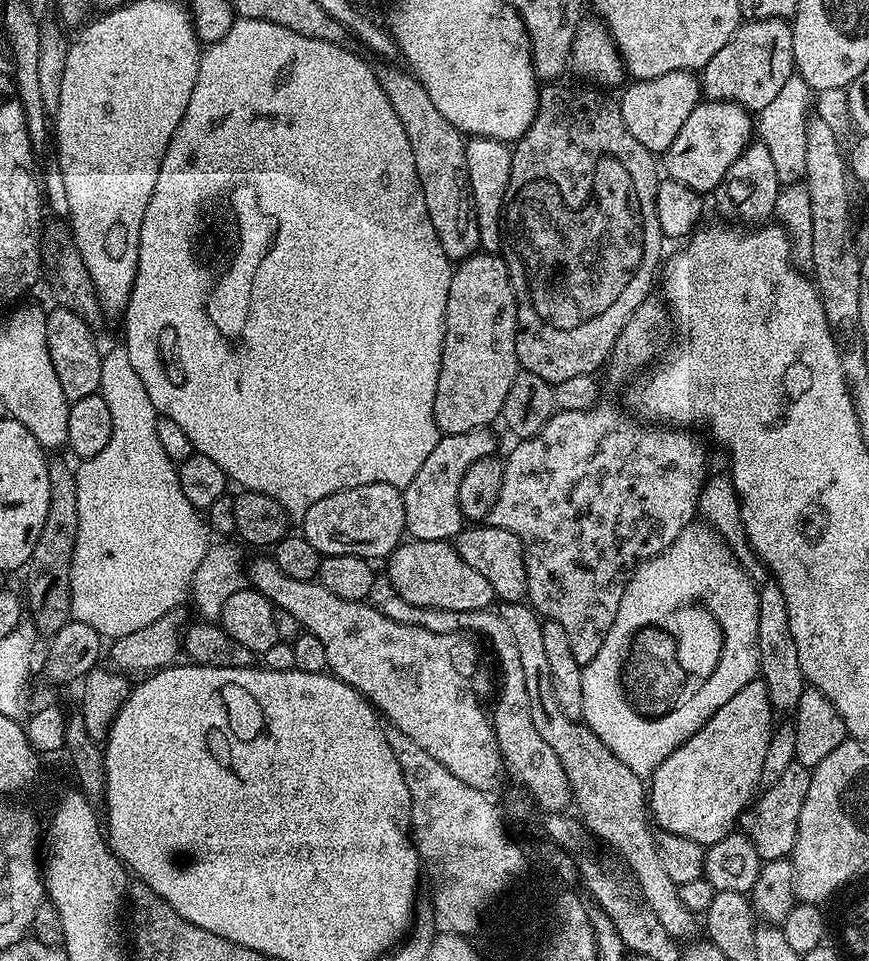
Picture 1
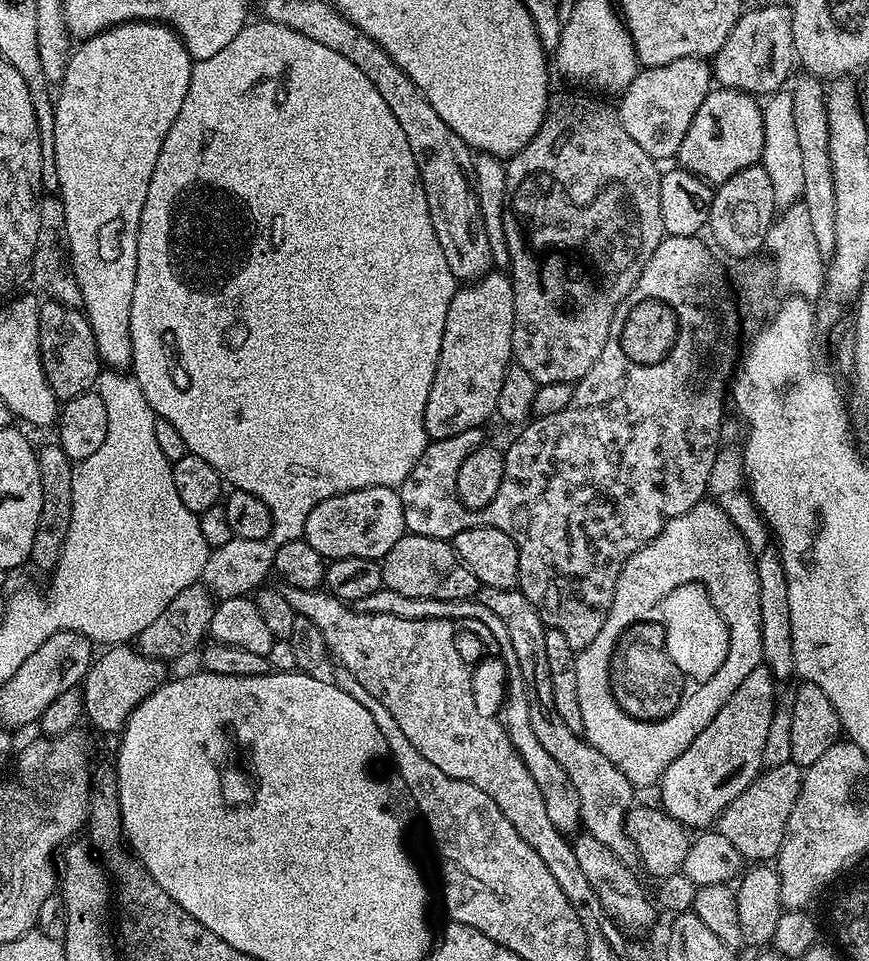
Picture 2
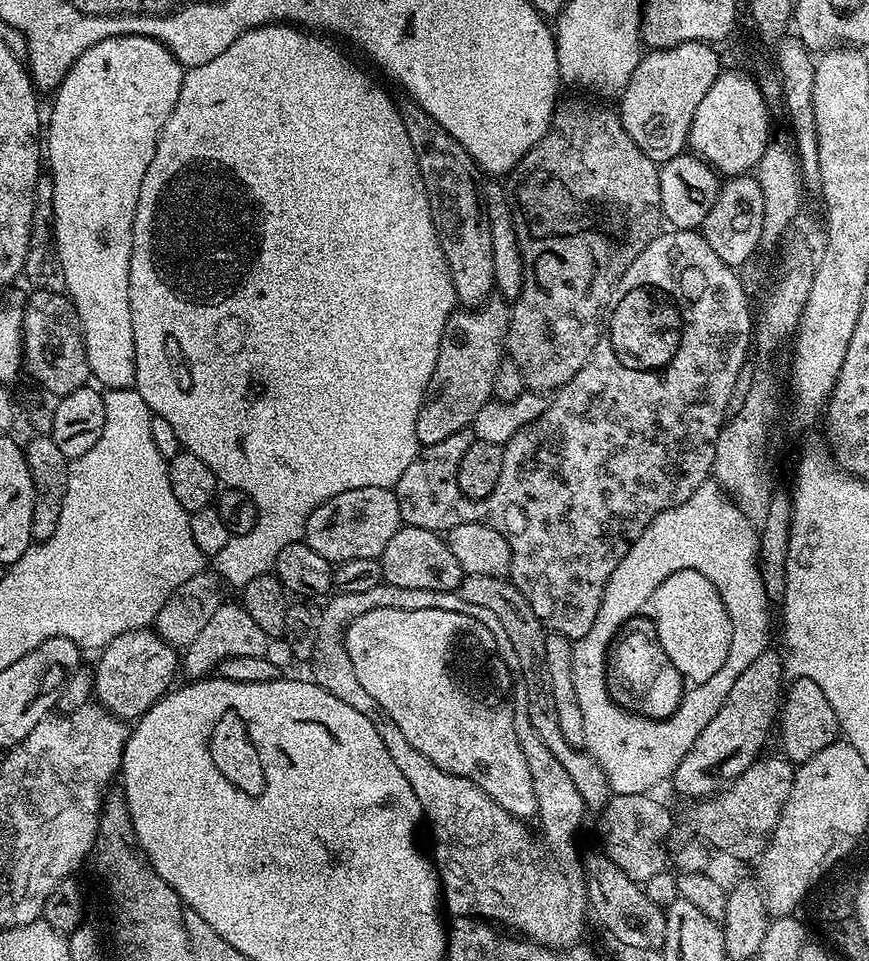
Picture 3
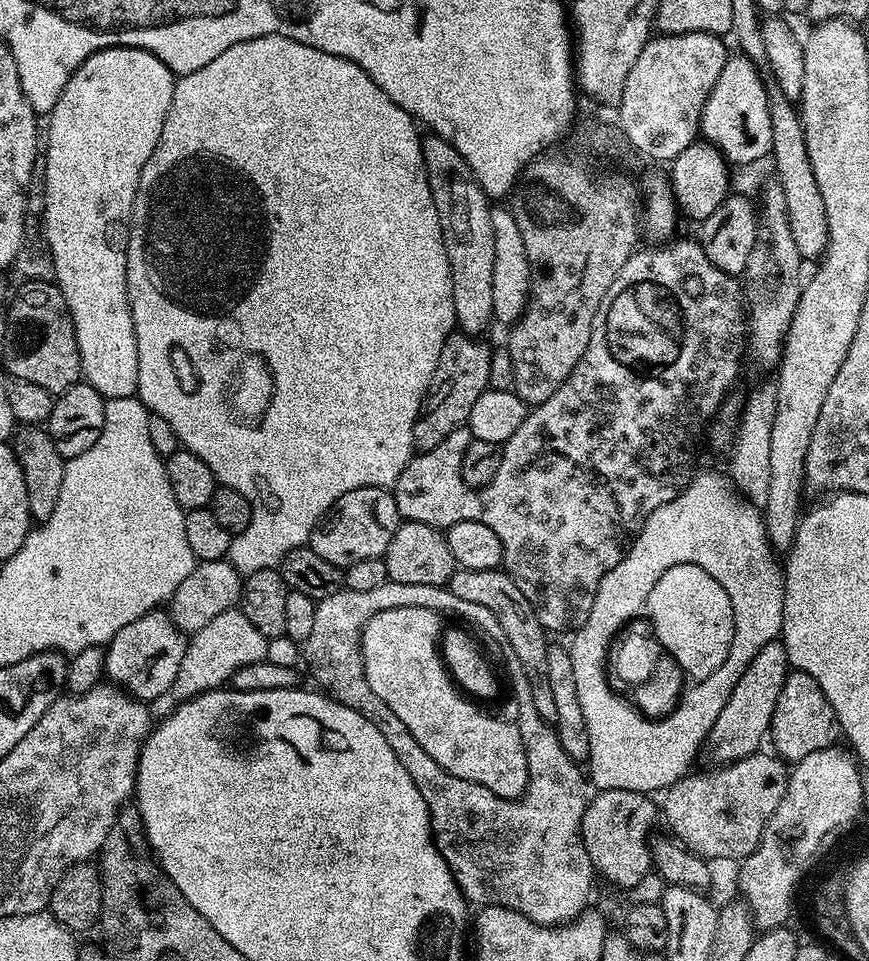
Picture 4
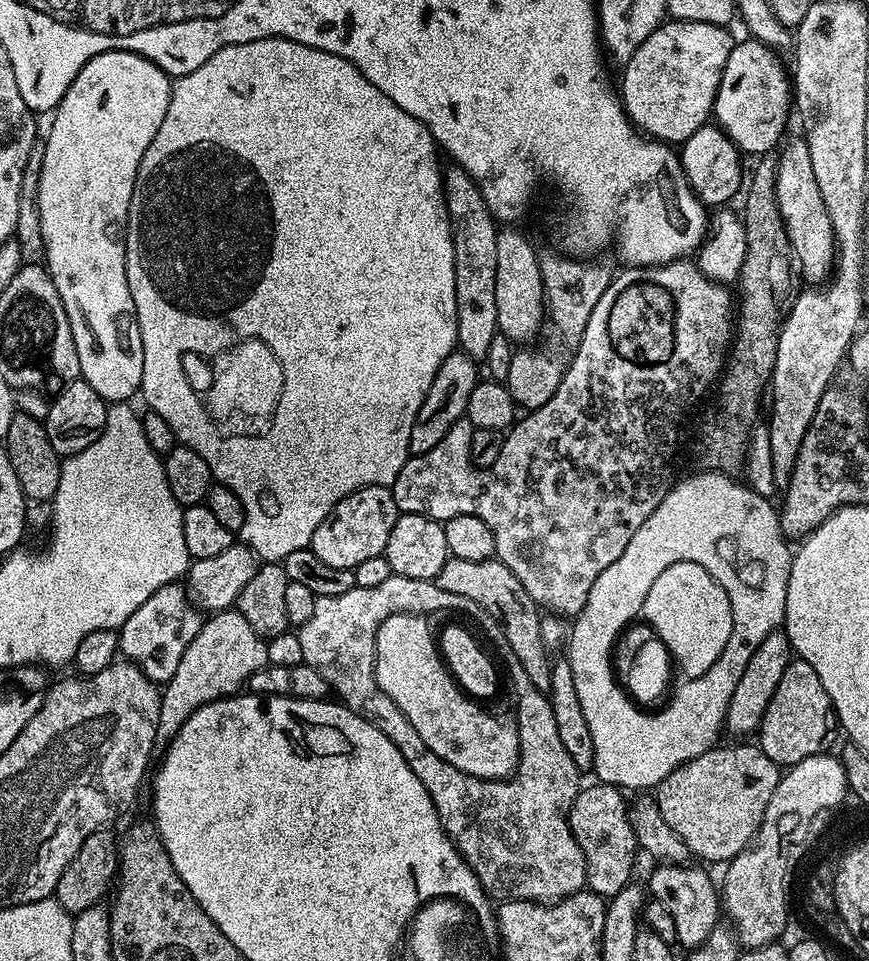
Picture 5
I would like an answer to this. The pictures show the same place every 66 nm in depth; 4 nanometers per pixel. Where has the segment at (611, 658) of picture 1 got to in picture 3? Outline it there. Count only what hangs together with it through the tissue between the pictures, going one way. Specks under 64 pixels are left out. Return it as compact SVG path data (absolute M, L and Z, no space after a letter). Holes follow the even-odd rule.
M710 478L698 490L678 506L674 506L652 519L646 526L646 530L626 550L626 558L614 566L614 574L610 574L610 582L606 584L606 590L602 594L602 606L598 606L598 614L594 618L594 626L590 626L590 634L583 636L581 640L572 645L572 661L574 670L574 691L578 698L578 707L582 710L582 719L586 726L586 742L584 748L588 755L602 766L602 774L606 774L608 784L617 796L622 794L648 794L660 783L671 781L672 775L678 770L678 762L686 758L686 750L694 746L694 741L706 726L710 726L714 714L722 710L722 702L730 698L730 689L734 682L742 675L742 670L758 658L758 654L769 651L768 639L772 636L772 612L773 605L766 598L766 586L762 584L760 573L760 537L757 525L751 524L734 506L734 502L728 497L728 493L720 489L715 479ZM694 570L700 571L714 584L721 595L722 602L729 612L730 622L733 624L733 637L730 643L730 652L726 657L725 665L712 678L701 684L692 684L687 689L673 716L665 720L648 720L644 716L635 716L633 712L627 712L620 708L610 698L608 685L604 682L604 660L608 657L608 648L612 645L612 639L616 632L632 616L639 616L652 603L652 596L658 590L658 586L670 578L676 571Z

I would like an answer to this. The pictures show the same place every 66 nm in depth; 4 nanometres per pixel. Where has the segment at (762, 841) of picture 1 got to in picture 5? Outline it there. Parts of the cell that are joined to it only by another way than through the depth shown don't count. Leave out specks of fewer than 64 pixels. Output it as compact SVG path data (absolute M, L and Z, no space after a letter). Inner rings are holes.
M736 742L733 748L717 746L706 750L698 754L698 758L678 766L678 770L671 772L655 789L654 799L658 810L662 810L662 818L666 818L670 830L674 830L674 834L686 842L693 857L727 862L748 847L756 836L756 830L766 814L766 806L770 806L770 798L780 781L782 768L766 758L764 751L755 743L748 743L752 742Z

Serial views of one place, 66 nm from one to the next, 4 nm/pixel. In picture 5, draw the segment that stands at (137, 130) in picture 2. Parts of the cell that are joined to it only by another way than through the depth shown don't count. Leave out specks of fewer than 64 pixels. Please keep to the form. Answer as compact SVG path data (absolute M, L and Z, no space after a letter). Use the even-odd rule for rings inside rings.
M103 52L103 53L102 53L102 54L98 54L98 55L97 55L97 56L95 56L95 58L93 58L93 60L91 60L91 61L90 61L90 62L86 62L86 66L82 66L82 70L81 70L81 71L80 71L80 73L79 73L79 74L78 74L78 78L74 78L74 82L73 82L73 83L72 83L72 85L70 85L70 86L69 86L69 87L68 87L68 89L67 89L67 90L66 90L66 94L65 94L65 95L64 95L64 96L63 96L63 97L62 97L62 98L61 98L61 99L60 99L60 105L58 105L58 106L57 106L57 107L56 107L56 109L54 109L54 111L53 111L53 112L52 112L52 113L51 113L51 116L50 116L50 119L52 119L52 125L50 125L50 126L49 126L49 128L48 128L48 136L47 136L47 135L46 135L46 139L45 139L45 140L44 140L44 144L45 144L45 158L44 158L44 159L43 159L43 161L42 161L42 170L41 170L41 182L40 182L40 185L39 185L39 186L38 186L38 198L37 198L37 206L38 206L38 210L39 210L39 211L40 211L40 216L41 216L41 234L42 234L42 238L43 238L43 239L44 239L44 260L45 260L45 261L46 261L46 267L47 267L47 269L48 269L48 273L49 273L49 274L50 274L50 278L51 278L51 279L52 279L52 281L53 281L53 282L54 282L54 286L55 286L55 287L56 287L56 289L57 289L57 290L58 290L58 298L62 298L62 306L63 306L63 307L64 307L64 309L65 309L65 310L66 310L66 318L67 318L67 319L68 319L68 321L69 321L69 322L70 322L70 330L71 330L71 331L72 331L72 333L73 333L73 334L74 334L74 350L78 350L78 366L79 366L79 367L80 367L80 375L81 375L81 377L82 377L82 379L83 379L83 380L84 380L84 381L85 381L85 382L86 382L86 383L87 383L87 384L89 384L89 386L91 386L91 388L92 388L92 389L93 389L93 390L95 390L95 391L96 391L96 393L97 393L97 394L98 394L98 395L99 395L99 396L100 396L100 397L102 397L102 399L103 399L103 400L104 400L104 401L106 401L106 402L128 402L128 401L131 401L131 400L132 400L132 399L133 399L133 398L132 398L132 397L131 397L131 396L132 396L132 395L134 395L134 394L135 394L135 395L137 395L137 393L139 393L139 392L140 392L140 383L141 383L141 382L142 382L142 334L141 334L141 333L140 333L140 331L139 331L139 330L138 330L138 318L137 318L137 317L136 317L136 311L135 311L135 310L134 310L134 298L130 298L130 286L129 286L129 285L128 285L128 279L127 279L127 278L126 278L126 254L125 254L125 253L124 253L124 237L125 237L125 235L126 235L126 229L127 229L127 226L128 226L128 211L129 211L129 210L130 210L130 198L131 198L131 197L132 197L132 195L133 195L133 194L134 194L134 186L135 186L135 185L136 185L136 175L137 175L137 174L138 174L138 166L139 166L139 165L140 165L140 163L141 163L141 162L142 162L142 154L146 154L146 146L150 146L150 142L154 142L154 134L158 134L158 126L162 126L162 118L166 118L166 110L167 110L167 109L168 109L168 107L169 107L169 106L170 106L170 94L171 94L171 93L172 93L172 80L171 80L171 79L170 79L170 77L169 77L169 75L168 75L168 73L166 73L166 72L164 72L164 71L162 71L162 69L160 69L160 68L159 68L159 67L158 67L158 65L157 65L157 64L155 64L155 63L154 63L154 62L150 62L150 61L149 61L149 60L147 60L147 58L145 58L145 56L140 56L140 55L139 55L139 54L137 54L137 53L136 53L136 52Z

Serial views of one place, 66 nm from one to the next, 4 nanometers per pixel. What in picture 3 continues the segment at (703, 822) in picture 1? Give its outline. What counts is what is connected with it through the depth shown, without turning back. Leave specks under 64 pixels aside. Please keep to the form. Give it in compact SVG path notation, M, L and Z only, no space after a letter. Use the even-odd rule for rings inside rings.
M769 650L758 654L758 658L754 658L746 670L742 670L738 682L734 682L730 698L722 702L722 710L714 714L710 726L698 734L694 746L686 750L686 758L678 762L678 770L670 781L671 787L676 787L684 796L715 796L737 780L755 760L761 759L765 751L764 743L771 732L773 735L782 707L782 697L786 691L784 675L784 657L779 651Z

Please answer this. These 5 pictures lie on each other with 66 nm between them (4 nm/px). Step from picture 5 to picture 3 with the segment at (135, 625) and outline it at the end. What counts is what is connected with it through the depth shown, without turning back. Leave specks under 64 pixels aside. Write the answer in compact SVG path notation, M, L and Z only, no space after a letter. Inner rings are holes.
M139 628L126 634L118 634L99 653L100 661L94 664L96 687L95 699L100 707L105 708L111 716L117 716L125 722L135 722L143 716L146 710L150 710L152 704L156 704L163 696L168 695L170 689L177 683L178 676L178 652L171 644L166 643L154 630Z

